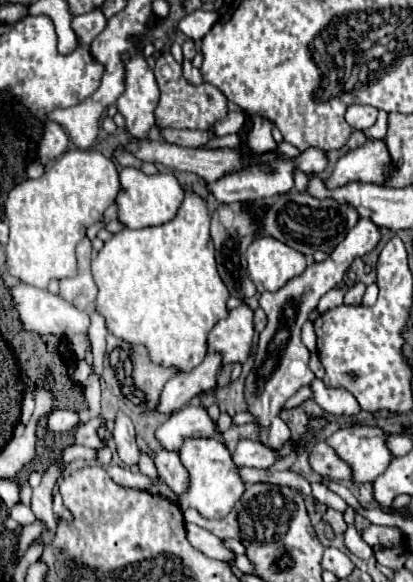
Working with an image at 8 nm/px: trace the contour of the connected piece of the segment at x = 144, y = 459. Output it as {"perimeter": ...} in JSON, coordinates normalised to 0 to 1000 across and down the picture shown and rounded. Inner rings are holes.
{"perimeter":[[[339,777],[334,801],[339,801],[339,811],[349,811],[349,814],[358,814],[358,818],[368,818],[368,821],[378,821],[378,818],[383,818],[383,811],[373,808],[373,790],[368,790],[368,784],[363,784],[363,780]]]}

